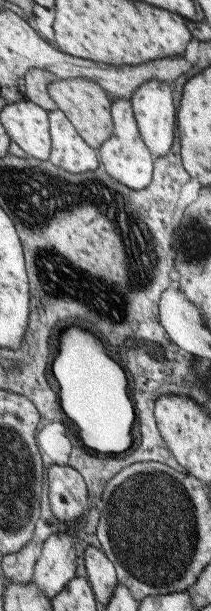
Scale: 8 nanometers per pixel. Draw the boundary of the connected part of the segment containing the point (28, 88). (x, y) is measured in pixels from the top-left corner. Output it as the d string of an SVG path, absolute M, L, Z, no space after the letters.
M40 68L29 69L25 72L23 78L23 94L25 99L38 104L46 111L54 111L57 108L55 101L47 92L47 85L57 79L57 77L48 70Z

